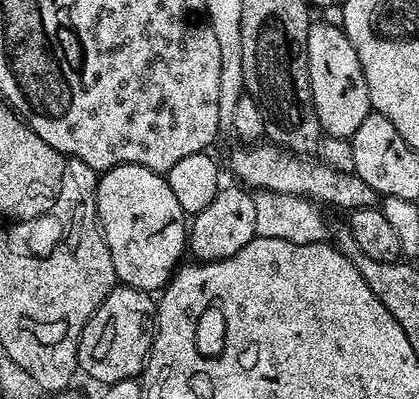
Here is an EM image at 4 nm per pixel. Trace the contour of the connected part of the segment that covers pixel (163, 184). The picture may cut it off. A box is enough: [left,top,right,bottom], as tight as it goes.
[97,164,187,292]

